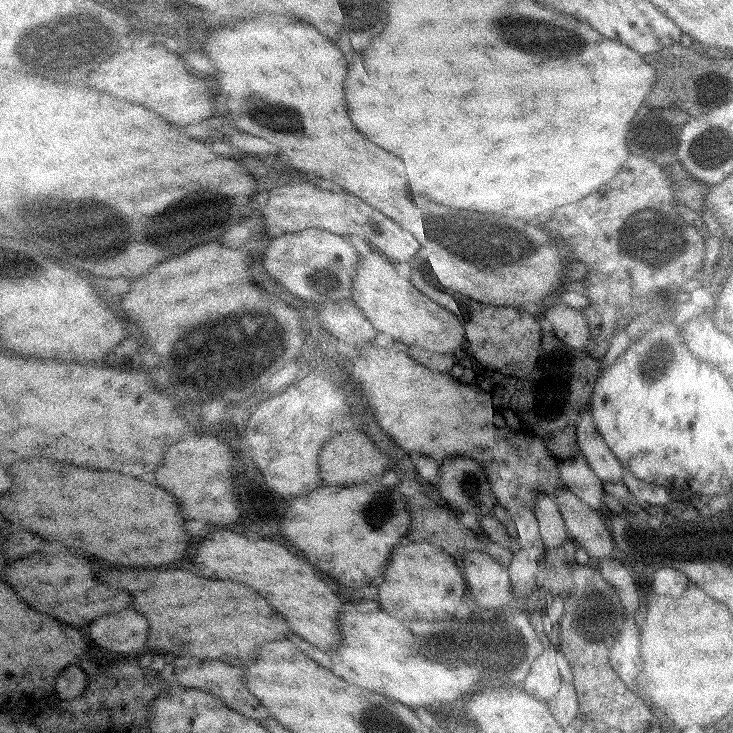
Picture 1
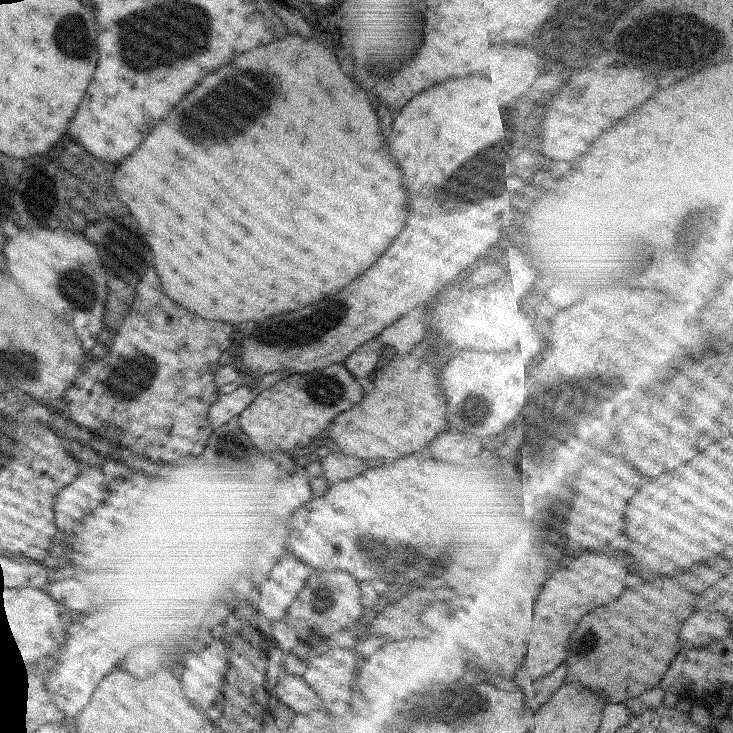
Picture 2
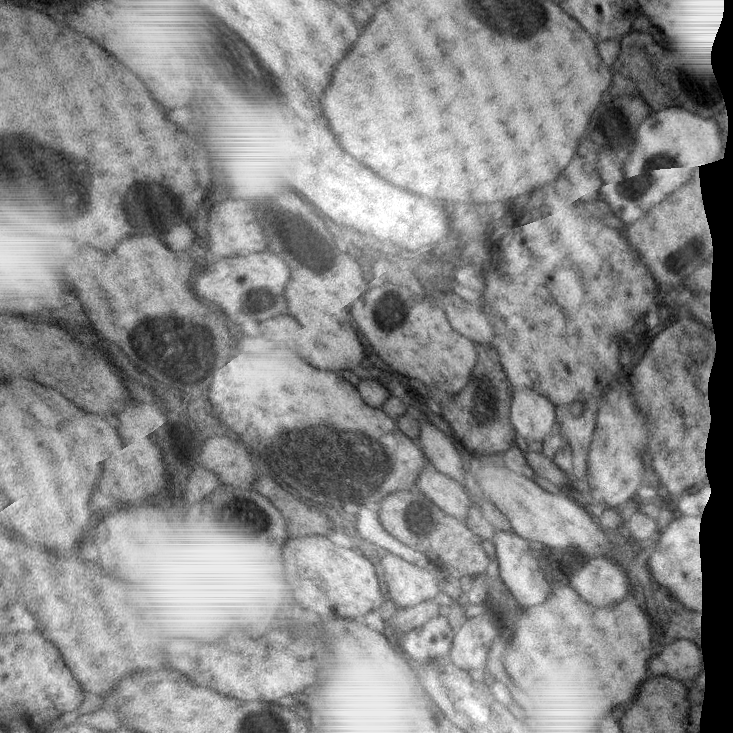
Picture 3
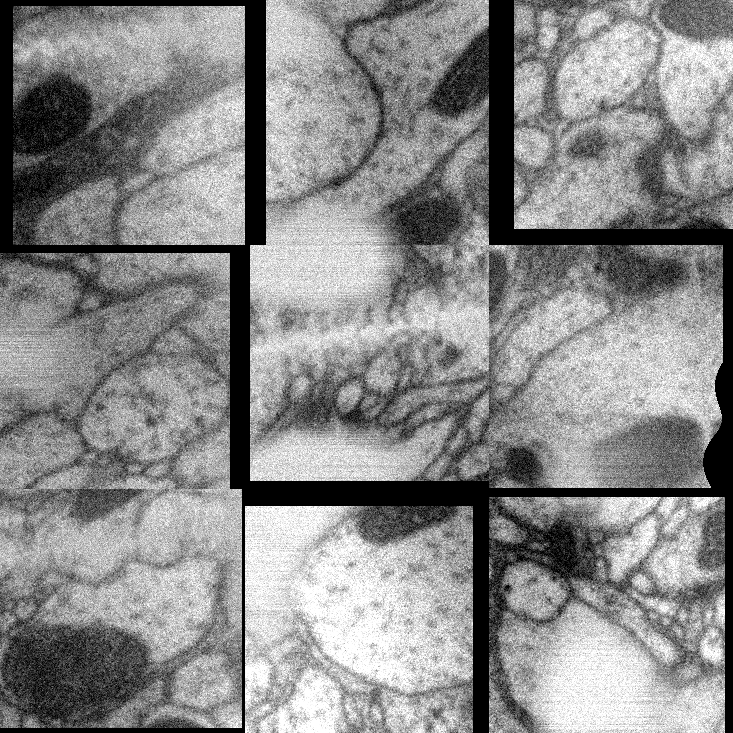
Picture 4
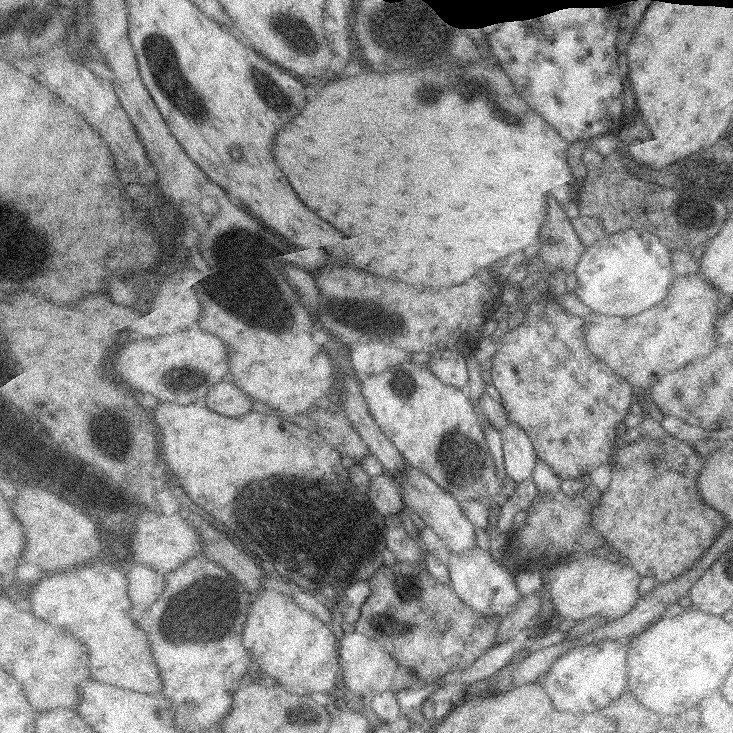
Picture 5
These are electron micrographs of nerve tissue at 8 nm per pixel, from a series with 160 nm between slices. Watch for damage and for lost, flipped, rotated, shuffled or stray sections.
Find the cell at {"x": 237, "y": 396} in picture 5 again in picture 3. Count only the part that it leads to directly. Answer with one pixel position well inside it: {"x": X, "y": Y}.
{"x": 282, "y": 330}

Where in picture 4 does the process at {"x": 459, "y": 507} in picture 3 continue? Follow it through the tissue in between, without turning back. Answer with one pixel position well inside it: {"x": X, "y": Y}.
{"x": 478, "y": 459}

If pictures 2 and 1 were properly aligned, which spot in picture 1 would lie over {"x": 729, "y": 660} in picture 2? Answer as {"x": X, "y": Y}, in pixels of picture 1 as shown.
{"x": 91, "y": 655}

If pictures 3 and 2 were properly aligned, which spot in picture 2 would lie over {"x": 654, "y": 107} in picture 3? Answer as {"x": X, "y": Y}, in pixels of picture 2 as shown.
{"x": 88, "y": 228}

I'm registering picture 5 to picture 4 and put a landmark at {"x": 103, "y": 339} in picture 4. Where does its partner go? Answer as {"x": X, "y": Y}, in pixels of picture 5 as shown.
{"x": 33, "y": 644}

